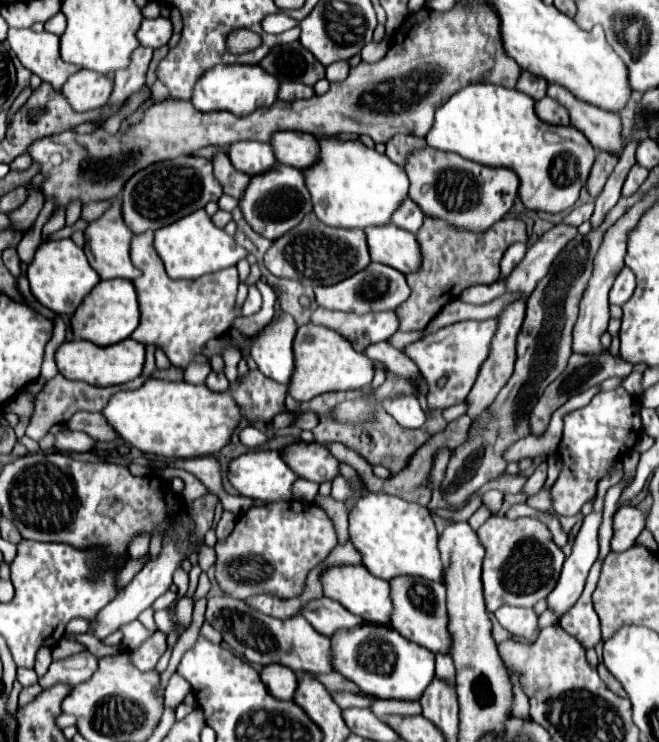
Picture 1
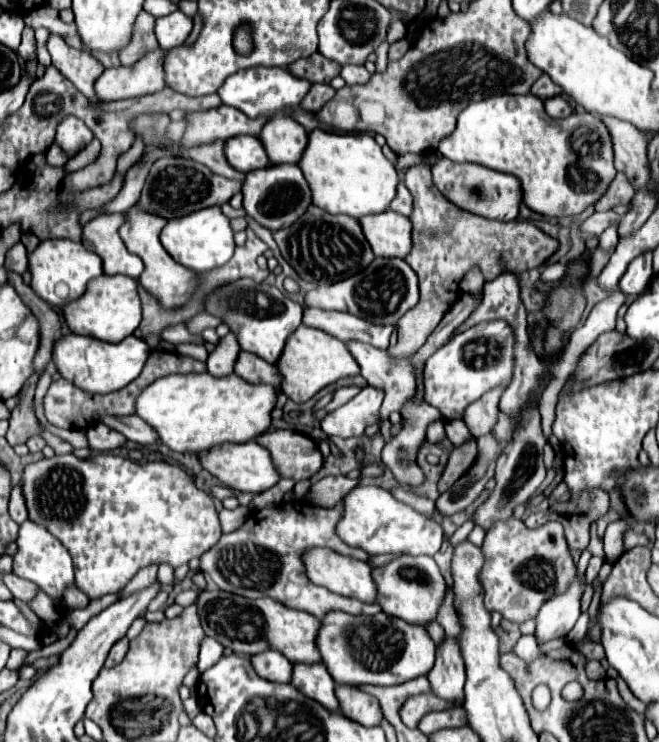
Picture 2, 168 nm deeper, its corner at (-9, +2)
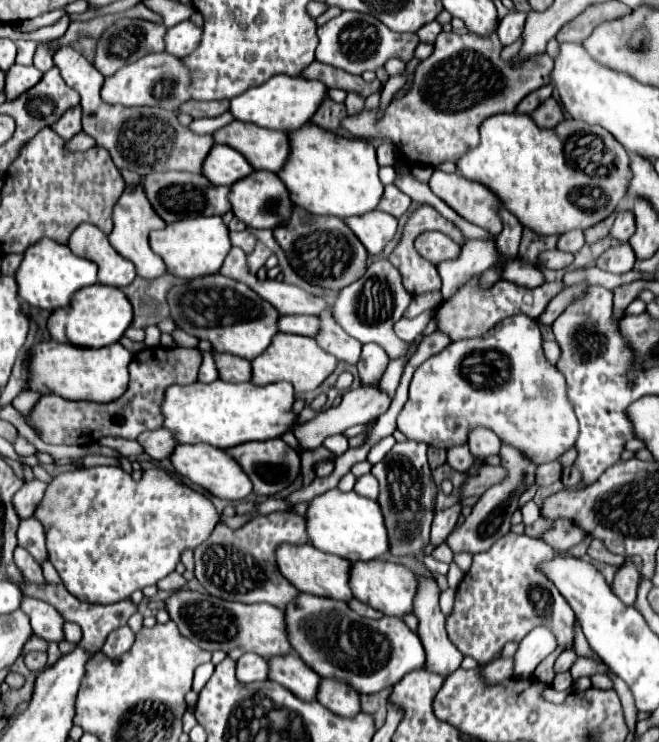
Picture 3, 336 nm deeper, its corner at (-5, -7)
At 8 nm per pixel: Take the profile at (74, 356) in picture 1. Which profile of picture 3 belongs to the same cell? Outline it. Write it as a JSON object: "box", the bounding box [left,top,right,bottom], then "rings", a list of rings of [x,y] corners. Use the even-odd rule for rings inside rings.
{"box":[30,341,134,403],"rings":[[[42,341],[38,343],[38,351],[34,351],[34,363],[30,365],[32,389],[44,395],[54,393],[72,401],[108,403],[124,395],[128,387],[128,365],[132,359],[134,355],[120,343],[100,349],[86,349],[70,343]]]}

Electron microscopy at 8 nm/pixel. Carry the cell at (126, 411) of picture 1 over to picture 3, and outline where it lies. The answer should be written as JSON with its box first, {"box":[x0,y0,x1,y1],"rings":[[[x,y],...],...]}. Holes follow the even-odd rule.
{"box":[160,381,294,449],"rings":[[[214,381],[208,385],[170,385],[160,405],[164,423],[178,445],[208,443],[218,449],[230,449],[246,441],[266,441],[280,437],[294,423],[290,413],[294,403],[294,387],[290,383],[254,385],[254,383],[226,383]]]}

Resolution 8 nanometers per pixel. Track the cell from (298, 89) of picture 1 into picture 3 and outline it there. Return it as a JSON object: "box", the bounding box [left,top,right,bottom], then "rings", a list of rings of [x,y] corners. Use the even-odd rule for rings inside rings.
{"box":[310,97,346,131],"rings":[[[326,97],[326,99],[320,103],[318,111],[312,115],[310,123],[318,125],[318,127],[322,127],[322,129],[334,131],[334,129],[340,127],[340,121],[342,121],[344,117],[346,117],[346,107],[344,107],[344,103],[336,103],[336,101],[332,101],[332,99]]]}

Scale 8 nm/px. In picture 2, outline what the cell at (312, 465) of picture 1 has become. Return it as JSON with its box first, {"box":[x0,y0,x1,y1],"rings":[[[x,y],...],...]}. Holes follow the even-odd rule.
{"box":[254,430,324,482],"rings":[[[294,430],[264,432],[258,434],[254,442],[270,450],[270,458],[274,458],[274,466],[278,466],[282,478],[296,482],[306,480],[314,472],[318,472],[324,462],[318,444]]]}

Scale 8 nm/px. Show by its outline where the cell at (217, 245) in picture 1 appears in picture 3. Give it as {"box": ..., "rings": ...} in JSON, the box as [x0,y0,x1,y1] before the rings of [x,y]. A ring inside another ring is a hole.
{"box":[150,217,232,279],"rings":[[[194,217],[174,221],[160,231],[152,231],[150,247],[156,255],[164,259],[168,273],[182,279],[198,279],[218,273],[232,245],[228,237],[228,227],[224,225],[222,217]]]}

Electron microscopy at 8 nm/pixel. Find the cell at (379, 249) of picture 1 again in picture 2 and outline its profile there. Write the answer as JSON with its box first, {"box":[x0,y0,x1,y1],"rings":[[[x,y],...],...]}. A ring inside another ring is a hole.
{"box":[358,210,412,258],"rings":[[[384,210],[382,214],[358,218],[358,222],[376,256],[406,258],[406,254],[410,252],[412,224],[408,218],[402,218],[402,214],[394,214],[394,210]]]}

